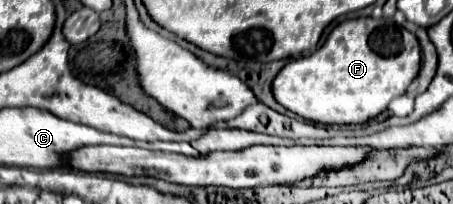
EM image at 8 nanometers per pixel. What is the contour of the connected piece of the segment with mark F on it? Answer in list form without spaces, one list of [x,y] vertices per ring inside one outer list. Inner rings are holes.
[[[358,17],[346,19],[332,29],[326,43],[308,57],[290,61],[274,79],[272,89],[274,97],[292,113],[316,121],[316,123],[340,123],[340,125],[356,125],[366,123],[388,109],[388,103],[400,95],[404,95],[410,83],[420,73],[420,43],[414,33],[404,27],[398,27],[390,19],[372,19]]]

